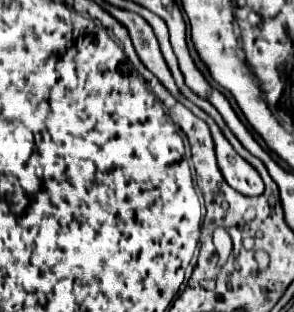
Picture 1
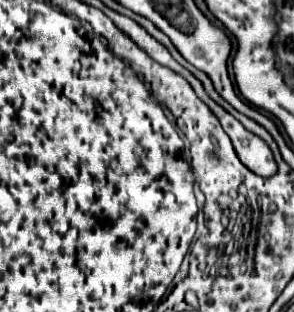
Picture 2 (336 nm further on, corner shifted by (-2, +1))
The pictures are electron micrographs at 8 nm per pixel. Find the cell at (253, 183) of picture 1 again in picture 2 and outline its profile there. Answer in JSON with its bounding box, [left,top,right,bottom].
[196,89,278,177]

